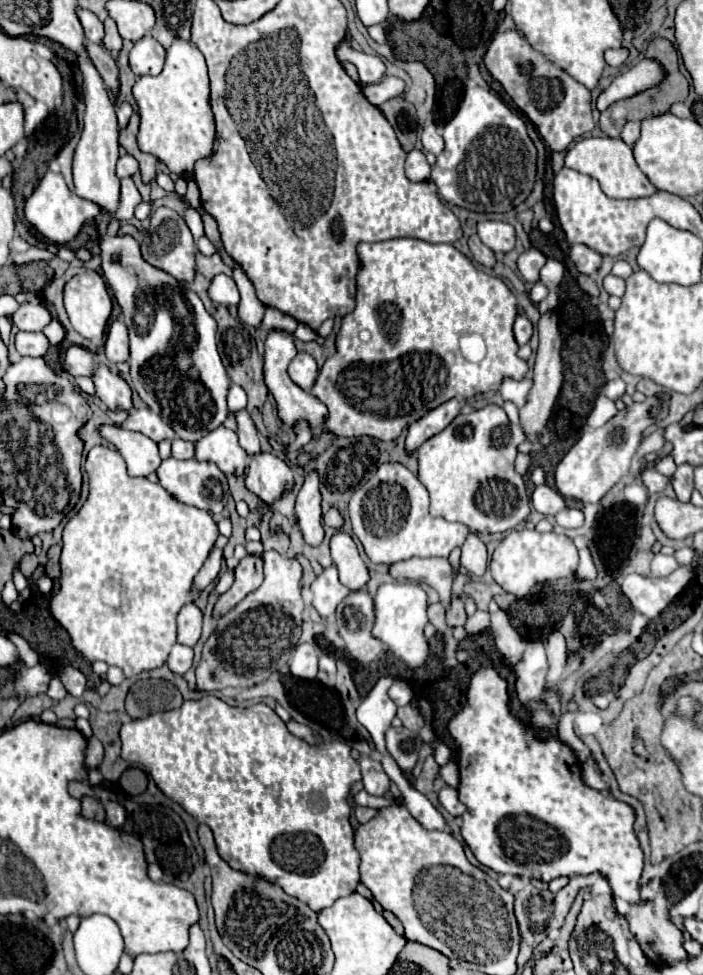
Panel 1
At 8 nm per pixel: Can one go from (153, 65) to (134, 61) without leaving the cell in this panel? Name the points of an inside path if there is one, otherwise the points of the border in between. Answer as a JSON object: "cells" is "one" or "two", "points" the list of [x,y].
{"cells":"one","points":[[153,63]]}

